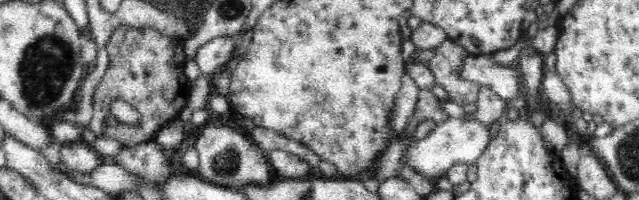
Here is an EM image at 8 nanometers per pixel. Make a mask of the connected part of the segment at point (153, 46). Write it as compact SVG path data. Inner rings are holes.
M120 22L107 40L105 50L109 65L94 92L89 129L96 138L112 138L124 147L154 140L166 122L178 118L190 96L191 86L183 67L188 62L183 41L161 33L154 26L125 26ZM114 100L132 104L142 115L140 124L124 124L115 120L109 113L109 104Z

